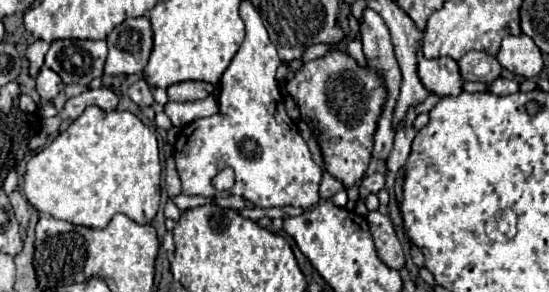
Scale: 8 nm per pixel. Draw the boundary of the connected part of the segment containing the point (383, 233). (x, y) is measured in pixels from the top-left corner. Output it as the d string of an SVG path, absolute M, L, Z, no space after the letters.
M370 212L366 218L368 218L368 224L370 224L370 232L374 236L378 256L390 268L400 270L406 262L406 256L404 256L402 244L396 236L396 230L394 230L390 216L382 214L382 212Z

